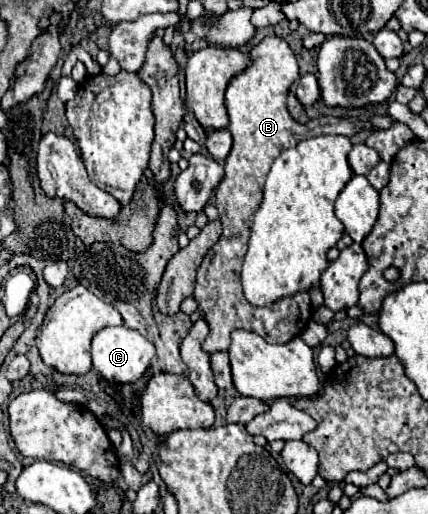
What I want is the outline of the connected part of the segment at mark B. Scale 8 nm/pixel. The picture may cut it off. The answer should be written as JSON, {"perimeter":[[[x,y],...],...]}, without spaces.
{"perimeter":[[[266,36],[258,46],[250,50],[250,66],[244,68],[240,74],[236,74],[226,88],[226,108],[230,116],[228,130],[234,136],[234,144],[224,162],[224,178],[214,192],[214,206],[220,212],[224,232],[220,240],[204,256],[198,268],[194,292],[194,298],[198,300],[200,310],[210,326],[210,334],[202,342],[204,352],[228,350],[230,334],[236,328],[256,332],[266,342],[272,344],[286,344],[294,336],[300,336],[310,322],[312,308],[310,296],[306,292],[296,294],[292,298],[282,298],[280,302],[276,302],[276,306],[270,308],[254,308],[246,302],[240,286],[240,262],[244,260],[248,248],[252,216],[262,202],[264,178],[268,176],[272,162],[282,154],[282,150],[296,146],[300,142],[300,136],[302,138],[310,134],[352,136],[360,128],[372,126],[380,130],[390,126],[388,116],[372,116],[372,120],[364,124],[358,120],[338,120],[328,116],[324,120],[310,120],[308,124],[294,122],[288,112],[286,98],[296,78],[298,78],[298,62],[288,42],[280,36]]]}

